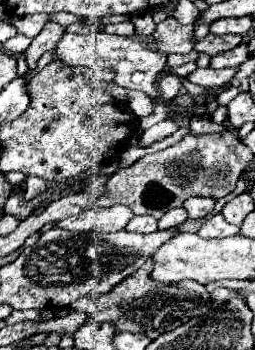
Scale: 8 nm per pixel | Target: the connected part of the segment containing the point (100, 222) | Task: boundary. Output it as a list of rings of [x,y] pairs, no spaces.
[[[112,205],[112,207],[90,207],[84,209],[80,215],[72,215],[68,219],[56,221],[56,227],[68,231],[96,231],[96,233],[116,233],[126,227],[126,223],[134,217],[126,205]]]

